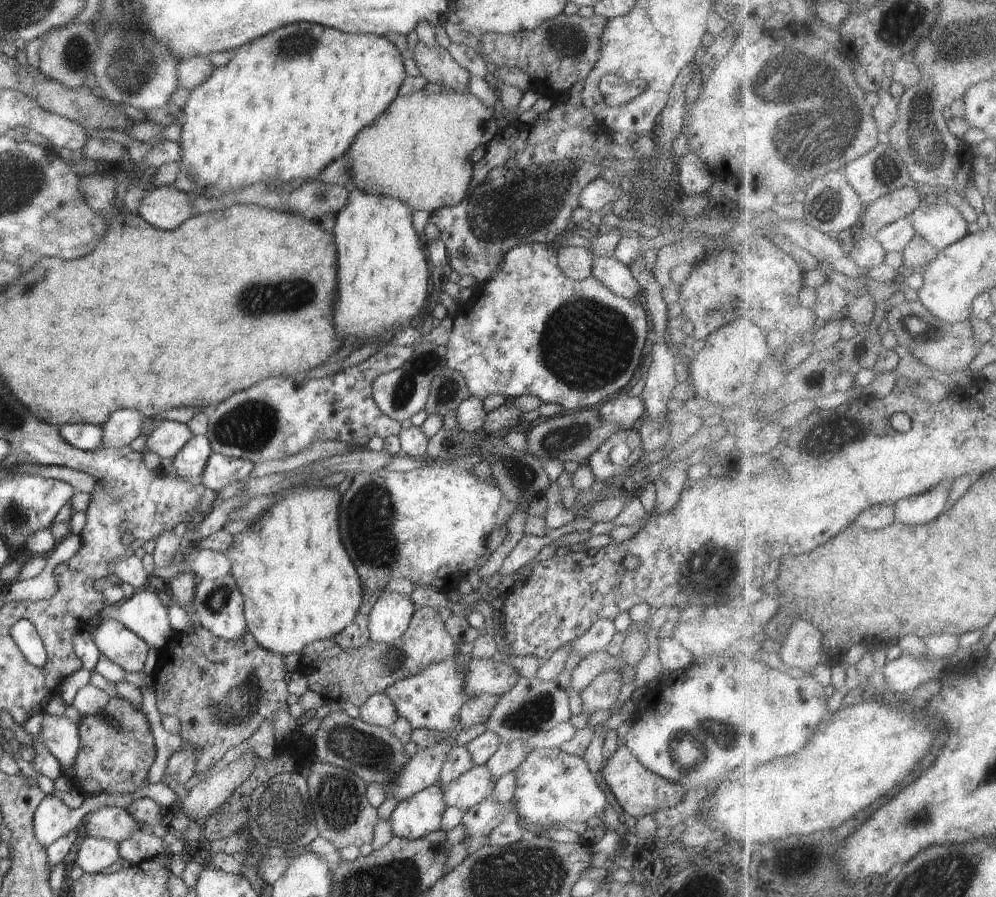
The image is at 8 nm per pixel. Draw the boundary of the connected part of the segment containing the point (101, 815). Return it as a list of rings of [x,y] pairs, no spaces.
[[[102,807],[95,809],[91,813],[88,813],[87,816],[84,816],[84,820],[82,820],[80,824],[83,821],[87,837],[108,839],[116,841],[117,843],[122,842],[122,840],[126,840],[126,838],[128,838],[128,834],[134,834],[134,832],[138,832],[138,830],[144,830],[137,815],[133,812],[128,813],[127,810],[122,810],[122,808]]]

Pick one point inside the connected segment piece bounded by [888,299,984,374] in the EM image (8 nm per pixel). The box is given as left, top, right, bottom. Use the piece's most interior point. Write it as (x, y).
(952, 347)

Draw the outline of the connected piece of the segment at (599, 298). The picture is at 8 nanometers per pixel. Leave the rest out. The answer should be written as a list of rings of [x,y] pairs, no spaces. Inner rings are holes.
[[[520,244],[512,250],[506,252],[504,261],[500,262],[498,270],[492,274],[492,278],[486,284],[477,285],[473,288],[473,293],[468,302],[461,302],[457,306],[454,316],[451,317],[452,332],[446,344],[446,362],[452,370],[458,370],[464,376],[466,386],[471,396],[476,396],[480,400],[492,396],[492,394],[502,394],[507,399],[518,398],[520,396],[538,396],[544,403],[560,404],[566,412],[573,412],[580,409],[598,407],[601,403],[614,394],[620,392],[634,376],[634,370],[640,364],[642,349],[646,344],[646,333],[648,332],[648,318],[646,310],[634,299],[625,299],[608,290],[600,280],[596,280],[590,275],[584,280],[572,280],[562,273],[558,267],[557,250],[552,248],[552,244]]]

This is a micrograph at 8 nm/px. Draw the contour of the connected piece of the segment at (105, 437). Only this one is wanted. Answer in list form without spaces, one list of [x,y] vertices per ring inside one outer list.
[[[115,410],[102,425],[102,447],[125,447],[140,436],[146,420],[138,410]]]

